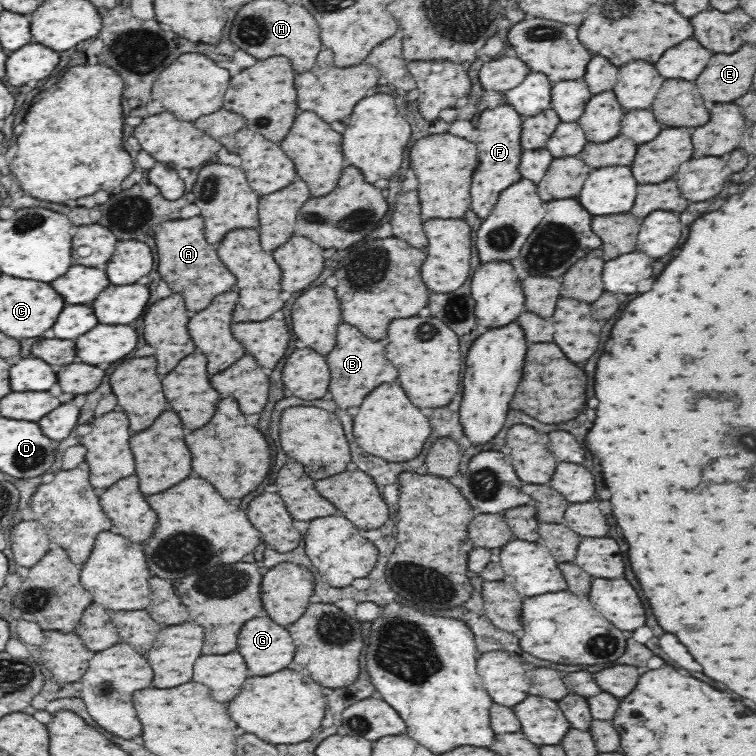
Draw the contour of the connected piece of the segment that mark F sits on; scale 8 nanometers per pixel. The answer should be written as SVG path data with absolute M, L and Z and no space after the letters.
M498 106L494 110L484 110L480 114L478 166L472 176L472 210L482 218L490 216L500 192L520 180L520 174L516 168L520 164L520 154L522 154L522 146L520 146L522 122L523 117L512 106Z

